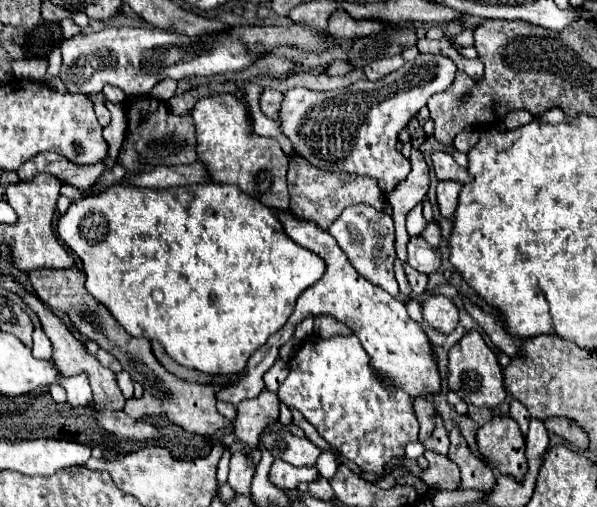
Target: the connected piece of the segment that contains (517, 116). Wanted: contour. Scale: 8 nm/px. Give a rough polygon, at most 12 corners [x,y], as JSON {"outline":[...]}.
{"outline":[[512,110],[506,114],[508,128],[520,128],[534,116],[526,110]]}

